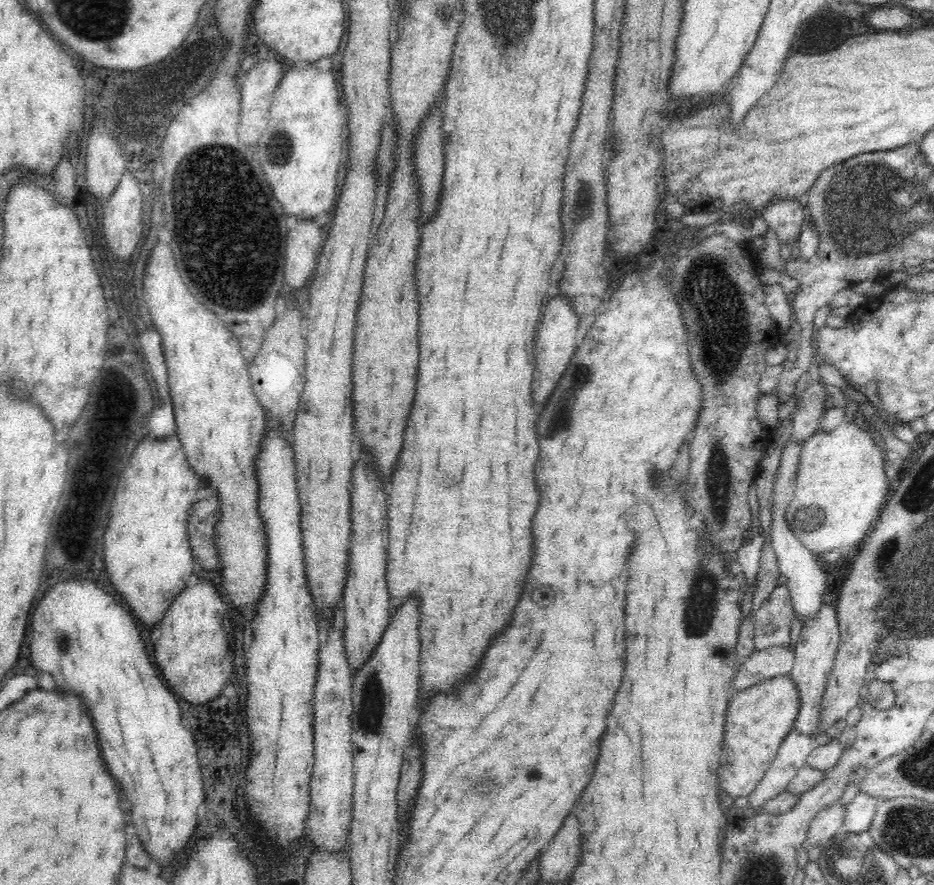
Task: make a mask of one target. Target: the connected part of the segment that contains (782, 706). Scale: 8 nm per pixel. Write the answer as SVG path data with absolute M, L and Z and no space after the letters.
M790 676L769 678L731 695L724 722L724 742L718 786L732 798L748 796L762 780L778 748L794 729L800 710L800 693Z

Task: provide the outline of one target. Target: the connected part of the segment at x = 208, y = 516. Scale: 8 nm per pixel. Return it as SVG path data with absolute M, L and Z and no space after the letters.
M210 496L189 508L187 535L193 558L201 564L203 571L218 568L219 558L213 546L213 532L219 517L219 507L218 497Z

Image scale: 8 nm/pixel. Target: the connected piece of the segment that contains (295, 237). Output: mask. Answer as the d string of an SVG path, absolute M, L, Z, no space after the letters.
M294 220L288 232L285 256L285 280L290 288L300 290L315 273L321 251L322 229L312 220Z

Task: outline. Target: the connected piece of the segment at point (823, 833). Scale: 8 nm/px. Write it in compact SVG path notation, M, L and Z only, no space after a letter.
M840 801L830 803L815 814L814 820L810 822L807 838L802 848L808 851L833 838L842 830L844 814L846 814L846 805Z

